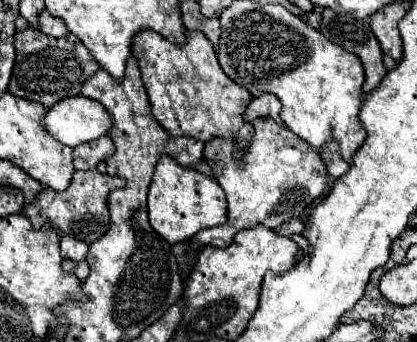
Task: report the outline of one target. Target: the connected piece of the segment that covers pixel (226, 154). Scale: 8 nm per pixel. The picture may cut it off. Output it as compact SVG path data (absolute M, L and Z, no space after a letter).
M254 119L254 137L244 147L240 167L234 159L234 145L226 139L212 139L204 145L204 161L210 165L216 181L226 193L228 199L228 221L220 227L200 231L191 241L191 249L187 257L196 258L200 248L213 245L224 248L232 243L234 235L242 229L250 229L256 223L266 225L268 229L276 229L282 223L300 217L308 205L314 203L322 195L328 183L326 167L304 139L292 133L288 127L278 125L272 119Z

